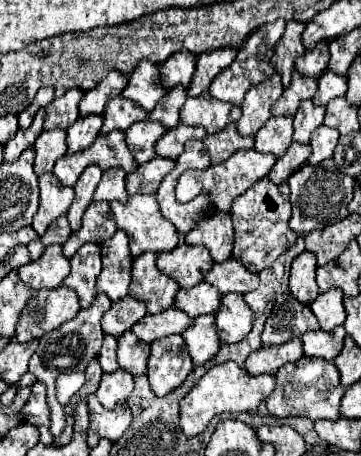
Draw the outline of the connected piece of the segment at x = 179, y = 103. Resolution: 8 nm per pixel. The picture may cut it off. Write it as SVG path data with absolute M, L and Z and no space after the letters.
M173 87L173 89L169 89L167 95L157 101L155 109L149 113L147 119L163 123L165 129L177 127L179 125L179 111L181 111L185 99L187 99L185 87Z

